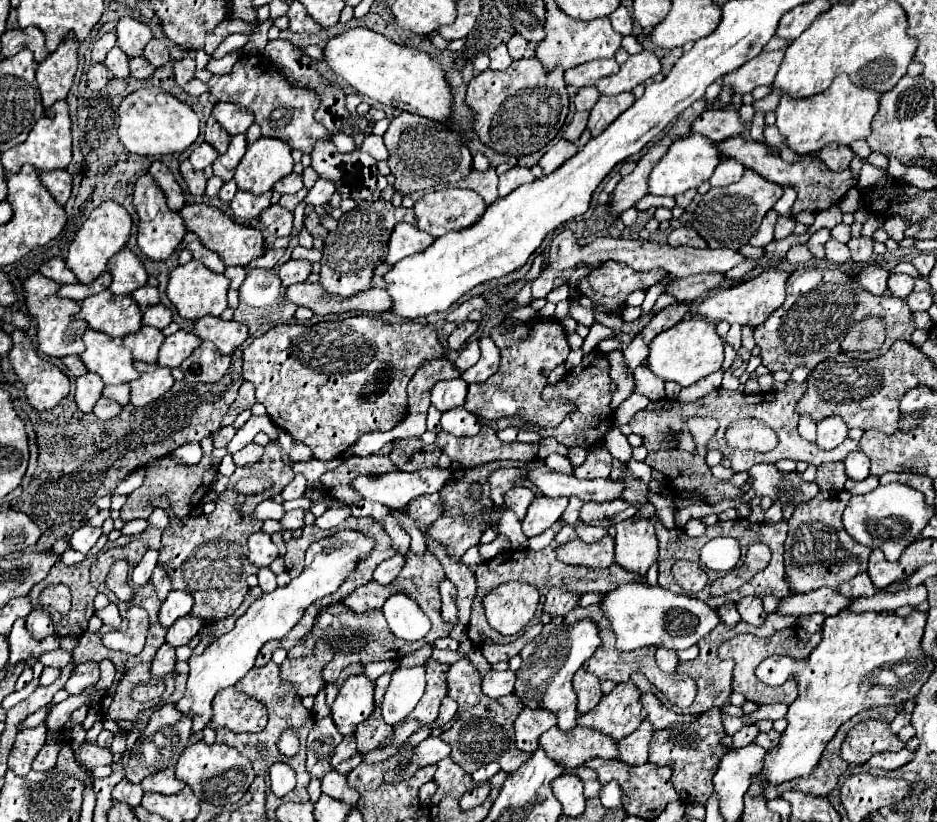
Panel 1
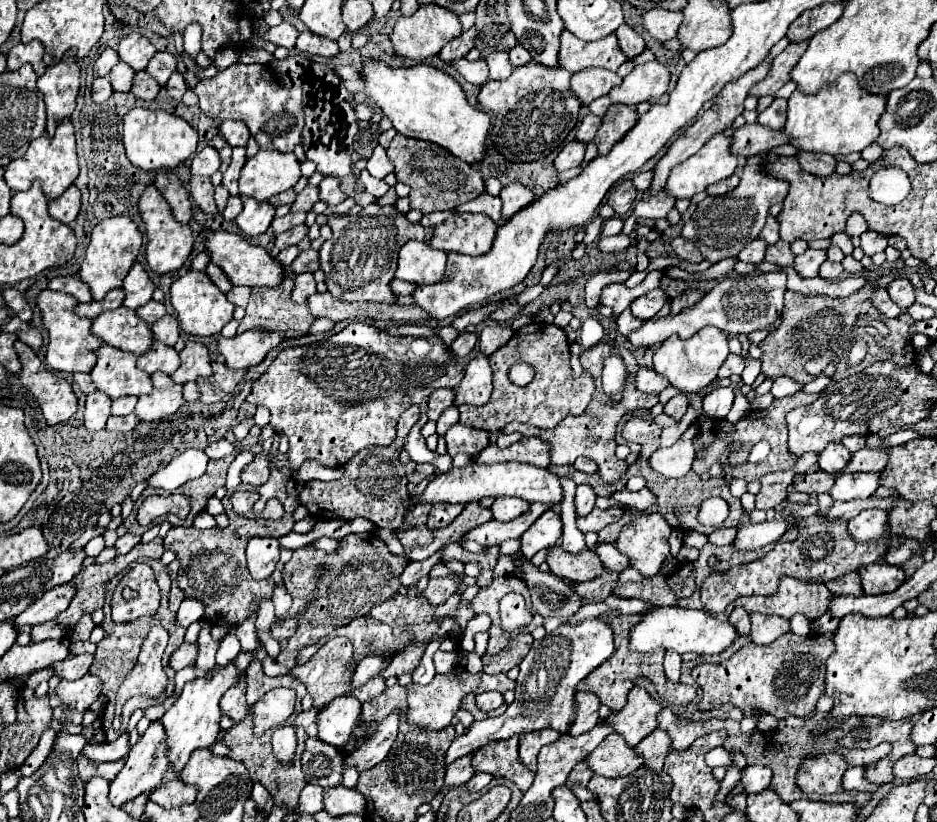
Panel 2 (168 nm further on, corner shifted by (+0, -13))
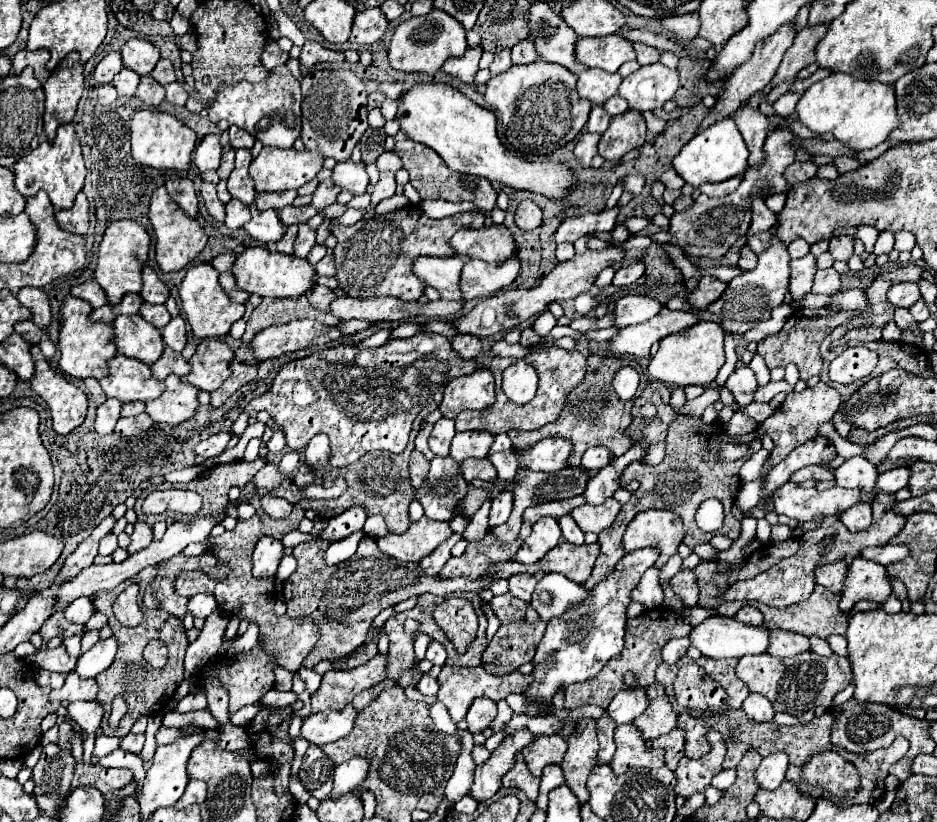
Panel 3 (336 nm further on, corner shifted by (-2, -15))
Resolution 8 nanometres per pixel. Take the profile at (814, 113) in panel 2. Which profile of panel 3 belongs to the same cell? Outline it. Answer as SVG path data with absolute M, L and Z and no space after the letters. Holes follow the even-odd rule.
M834 72L828 78L812 84L800 98L796 114L800 122L816 134L830 132L836 140L856 150L868 150L878 146L888 138L892 128L900 124L896 116L896 94L892 84L856 80L844 72Z

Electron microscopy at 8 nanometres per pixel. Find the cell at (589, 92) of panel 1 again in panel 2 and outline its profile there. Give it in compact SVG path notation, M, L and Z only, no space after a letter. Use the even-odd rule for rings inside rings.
M602 96L602 98L596 98L592 104L588 104L588 108L590 108L592 114L596 114L596 116L604 116L604 112L608 110L610 104L612 104L610 98L608 98L608 96Z

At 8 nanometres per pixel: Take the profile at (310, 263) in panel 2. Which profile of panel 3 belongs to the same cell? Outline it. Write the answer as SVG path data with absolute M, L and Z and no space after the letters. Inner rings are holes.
M328 252L316 266L316 274L318 276L334 276L336 274L336 266L334 266L334 254Z

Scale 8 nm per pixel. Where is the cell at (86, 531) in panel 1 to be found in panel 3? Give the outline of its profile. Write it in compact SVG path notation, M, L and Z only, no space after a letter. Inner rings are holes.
M108 534L108 536L104 536L102 540L100 540L100 554L102 556L110 556L114 550L118 548L118 540L116 540L116 534Z

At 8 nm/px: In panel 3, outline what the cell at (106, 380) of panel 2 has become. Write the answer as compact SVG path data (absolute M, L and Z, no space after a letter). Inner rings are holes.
M114 356L108 366L110 376L100 380L108 398L116 398L120 402L148 402L158 398L166 389L163 381L152 376L150 366L140 360Z

